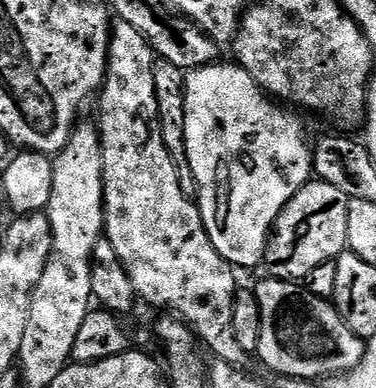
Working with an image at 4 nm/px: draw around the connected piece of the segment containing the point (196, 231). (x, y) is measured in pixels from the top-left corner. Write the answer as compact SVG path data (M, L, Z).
M115 19L108 28L106 50L106 79L102 81L98 100L98 137L102 140L102 181L104 182L104 239L112 242L112 250L120 258L139 301L154 308L167 308L167 313L190 325L195 337L210 347L210 356L232 362L232 366L246 368L248 354L240 350L236 333L232 330L232 302L236 291L236 269L212 246L204 218L197 203L180 190L176 166L164 138L160 134L158 107L156 106L156 81L152 79L155 62L152 46L128 22Z

